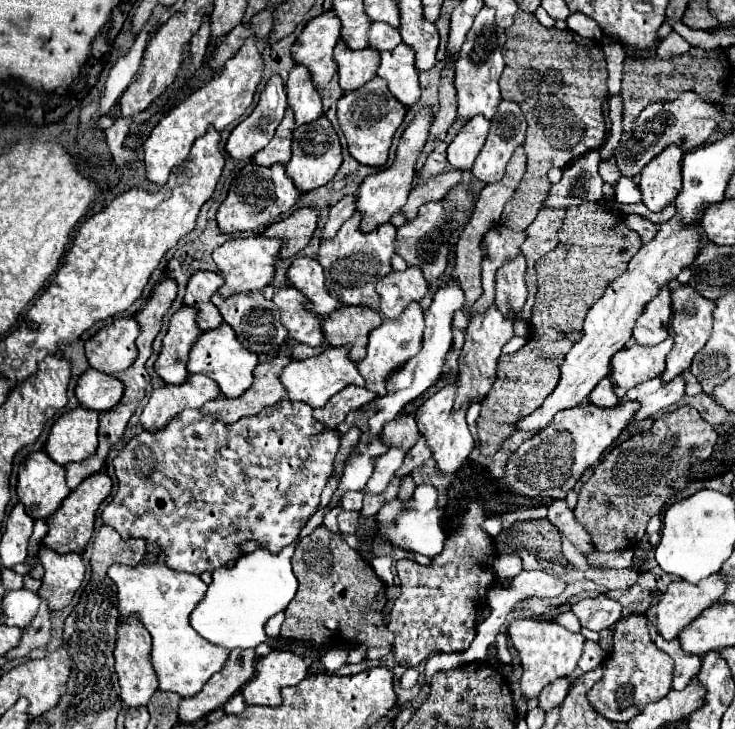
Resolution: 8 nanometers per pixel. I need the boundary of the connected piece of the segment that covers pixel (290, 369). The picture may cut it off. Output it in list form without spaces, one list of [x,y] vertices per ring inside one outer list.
[[[326,347],[320,355],[310,357],[306,361],[292,361],[288,367],[284,367],[280,379],[288,391],[290,401],[304,401],[310,407],[322,407],[326,401],[336,395],[346,385],[364,385],[364,379],[356,371],[356,363],[348,357],[350,347]]]

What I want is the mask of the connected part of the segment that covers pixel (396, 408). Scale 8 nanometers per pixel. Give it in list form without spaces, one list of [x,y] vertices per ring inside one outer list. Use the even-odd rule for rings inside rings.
[[[450,279],[444,287],[440,287],[436,291],[430,309],[424,313],[424,317],[426,317],[426,329],[424,329],[424,343],[422,343],[420,353],[416,357],[412,357],[408,363],[404,363],[402,369],[398,369],[396,373],[392,373],[392,377],[388,379],[388,395],[376,397],[372,401],[376,407],[380,407],[380,411],[370,419],[370,431],[372,433],[382,431],[384,423],[390,421],[390,419],[394,419],[402,411],[402,407],[406,403],[410,403],[412,399],[416,399],[418,395],[422,395],[430,385],[436,383],[436,379],[440,377],[444,355],[452,347],[452,331],[450,331],[452,315],[454,315],[456,309],[464,307],[464,301],[466,301],[464,293],[462,293],[462,289],[460,289],[460,285],[458,285],[456,279]]]

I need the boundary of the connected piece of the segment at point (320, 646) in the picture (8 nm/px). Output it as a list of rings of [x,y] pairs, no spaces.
[[[324,525],[316,527],[308,537],[304,537],[294,555],[292,555],[292,571],[298,579],[298,591],[294,601],[286,607],[286,619],[280,629],[280,639],[300,639],[310,643],[318,651],[328,651],[334,647],[356,649],[360,645],[366,647],[388,647],[394,641],[392,631],[388,631],[384,623],[384,607],[386,607],[386,585],[376,577],[374,569],[352,549],[340,535],[330,533]]]

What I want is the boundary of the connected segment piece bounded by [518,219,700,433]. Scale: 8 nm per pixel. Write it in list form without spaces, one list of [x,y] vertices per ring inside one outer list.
[[[670,219],[664,225],[660,225],[658,235],[648,245],[640,247],[640,251],[630,259],[628,271],[622,277],[614,279],[608,285],[606,293],[588,311],[586,321],[584,321],[584,335],[568,351],[568,355],[560,367],[562,375],[560,375],[556,389],[544,399],[544,403],[532,415],[518,421],[520,431],[538,433],[542,427],[546,427],[552,421],[552,417],[558,411],[580,405],[590,395],[590,389],[594,389],[594,385],[610,373],[610,357],[618,349],[626,347],[628,339],[632,337],[632,327],[634,327],[638,315],[642,313],[642,309],[646,307],[646,303],[660,293],[662,285],[666,287],[672,279],[676,279],[680,275],[680,271],[684,267],[688,267],[694,261],[696,251],[700,249],[700,231],[698,229],[700,229],[700,225],[682,229],[682,225],[678,225],[678,221]]]

